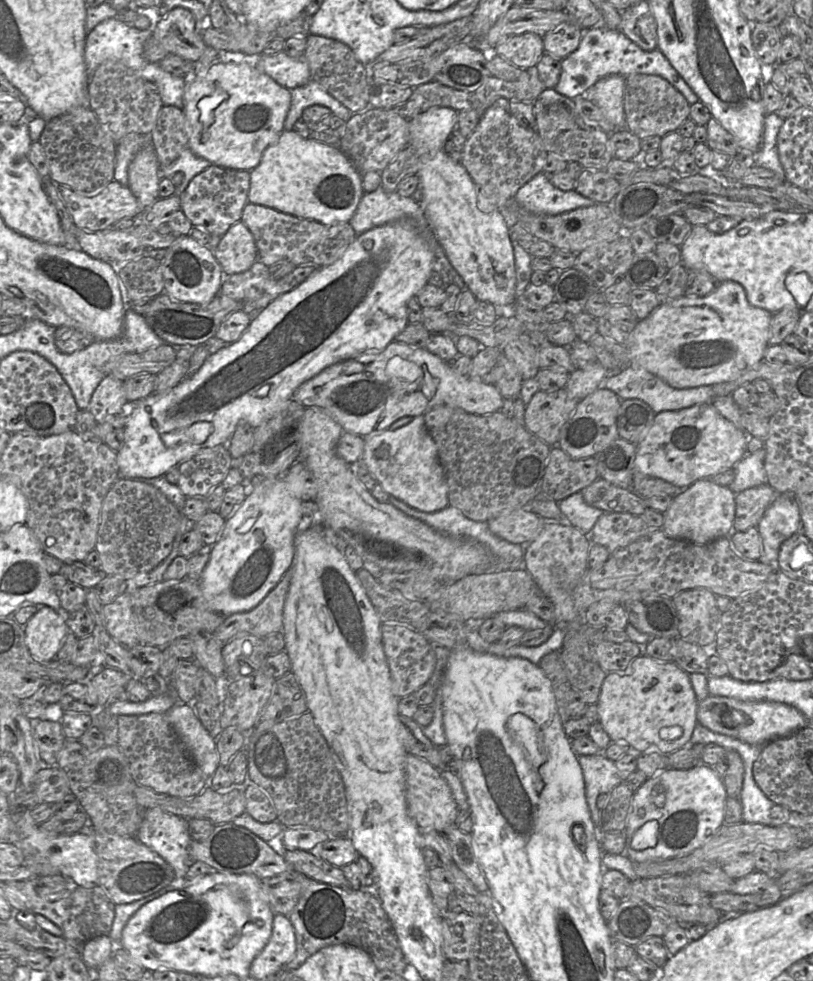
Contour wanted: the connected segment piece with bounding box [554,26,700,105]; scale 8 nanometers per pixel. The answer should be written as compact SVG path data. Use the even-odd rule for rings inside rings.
M597 26L583 29L578 48L561 60L561 74L554 89L571 99L585 97L586 91L600 79L609 75L628 78L635 74L658 75L669 81L687 99L690 105L699 102L699 97L686 83L665 55L657 48L645 51L625 36L619 29Z

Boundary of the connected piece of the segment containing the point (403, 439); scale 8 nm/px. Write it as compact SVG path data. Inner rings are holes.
M423 415L414 417L409 424L396 430L388 429L363 438L365 438L365 446L360 463L371 472L390 496L427 513L440 511L449 505L444 469L439 461L437 446L426 428Z

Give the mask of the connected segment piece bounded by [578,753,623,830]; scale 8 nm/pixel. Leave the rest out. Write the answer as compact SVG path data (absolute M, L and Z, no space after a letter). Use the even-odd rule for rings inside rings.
M603 753L580 755L578 762L583 773L587 805L597 830L601 821L601 811L596 805L597 797L610 793L623 780L617 775L615 762L605 757Z

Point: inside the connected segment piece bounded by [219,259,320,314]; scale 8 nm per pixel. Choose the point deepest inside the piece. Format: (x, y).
(255, 287)

